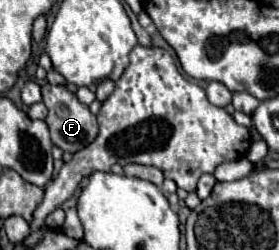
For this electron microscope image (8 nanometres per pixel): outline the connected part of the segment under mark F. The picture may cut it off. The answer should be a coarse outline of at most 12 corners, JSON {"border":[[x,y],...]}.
{"border":[[45,84],[45,122],[55,146],[73,154],[99,128],[65,86]]}

